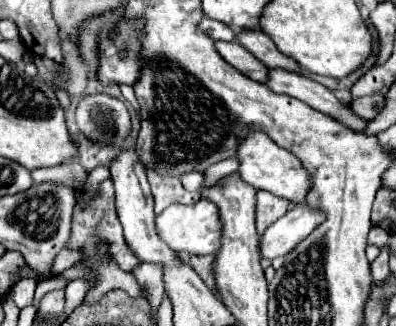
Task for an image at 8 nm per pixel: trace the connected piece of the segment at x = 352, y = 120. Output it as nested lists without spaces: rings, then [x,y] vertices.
[[[277,68],[277,70],[269,70],[267,86],[271,90],[275,90],[277,94],[287,94],[291,98],[305,102],[313,110],[319,110],[321,114],[335,118],[337,122],[345,124],[347,128],[351,128],[355,132],[363,132],[365,126],[369,124],[369,120],[357,116],[351,110],[351,106],[339,102],[329,88],[321,86],[319,82],[313,82],[311,78],[305,78],[305,76]]]

